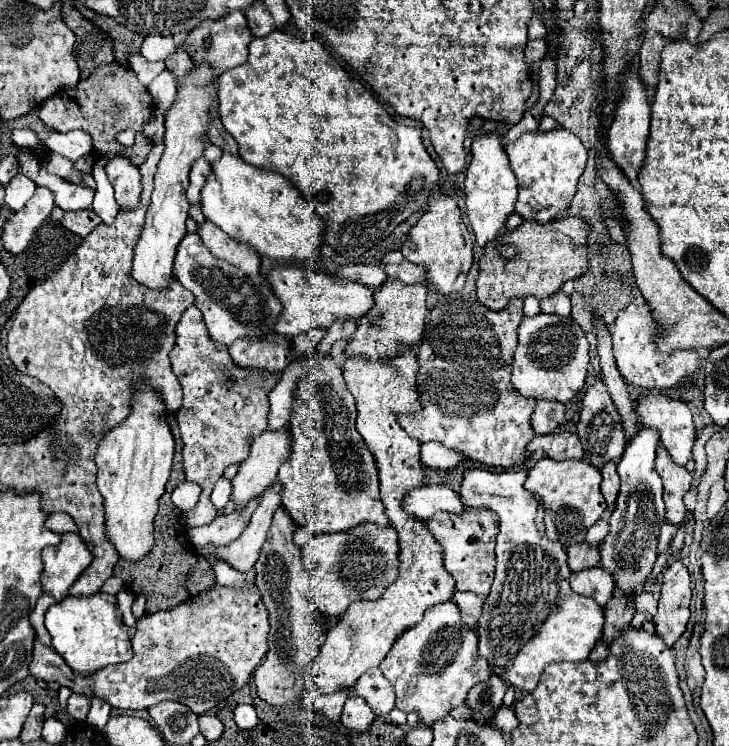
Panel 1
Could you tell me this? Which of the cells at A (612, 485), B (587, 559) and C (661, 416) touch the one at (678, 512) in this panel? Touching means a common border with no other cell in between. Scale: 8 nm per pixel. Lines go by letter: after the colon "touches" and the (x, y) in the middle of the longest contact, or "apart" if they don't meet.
A: apart
B: apart
C: touches (671, 456)

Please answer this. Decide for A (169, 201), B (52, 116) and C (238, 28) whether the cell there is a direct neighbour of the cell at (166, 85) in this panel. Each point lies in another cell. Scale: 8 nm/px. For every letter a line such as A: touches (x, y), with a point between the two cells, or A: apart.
A: touches (176, 96)
B: touches (151, 97)
C: apart

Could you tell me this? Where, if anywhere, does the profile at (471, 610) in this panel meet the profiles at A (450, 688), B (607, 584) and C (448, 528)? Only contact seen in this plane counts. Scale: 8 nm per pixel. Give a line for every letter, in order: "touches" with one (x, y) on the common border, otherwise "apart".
A: touches (461, 616)
B: apart
C: touches (471, 592)

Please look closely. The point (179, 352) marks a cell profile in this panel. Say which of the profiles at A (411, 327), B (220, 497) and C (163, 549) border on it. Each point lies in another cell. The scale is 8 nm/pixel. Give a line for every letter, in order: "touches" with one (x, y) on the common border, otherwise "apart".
A: apart
B: touches (211, 493)
C: touches (182, 467)

